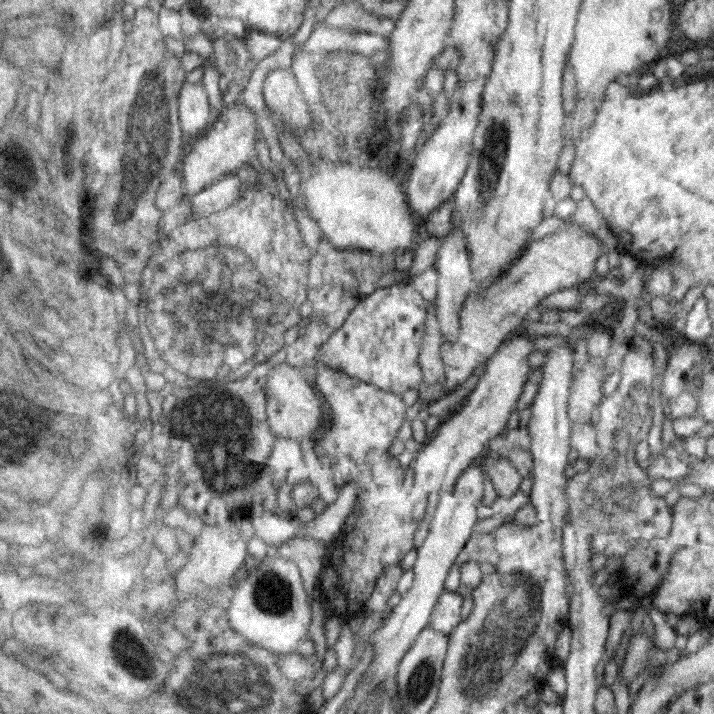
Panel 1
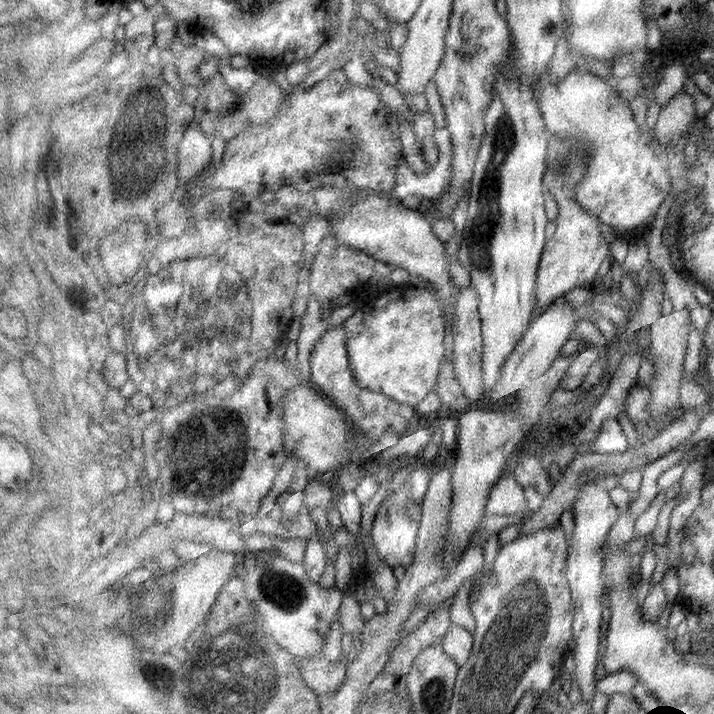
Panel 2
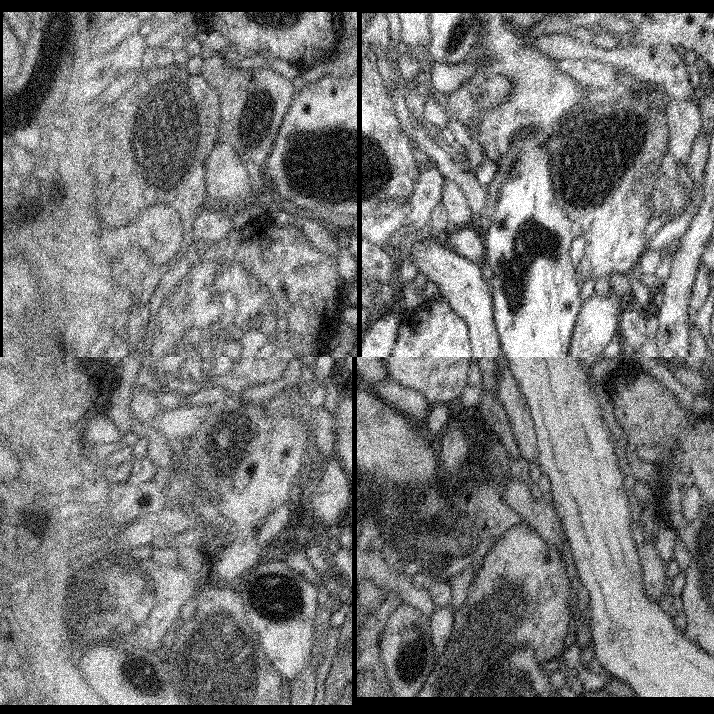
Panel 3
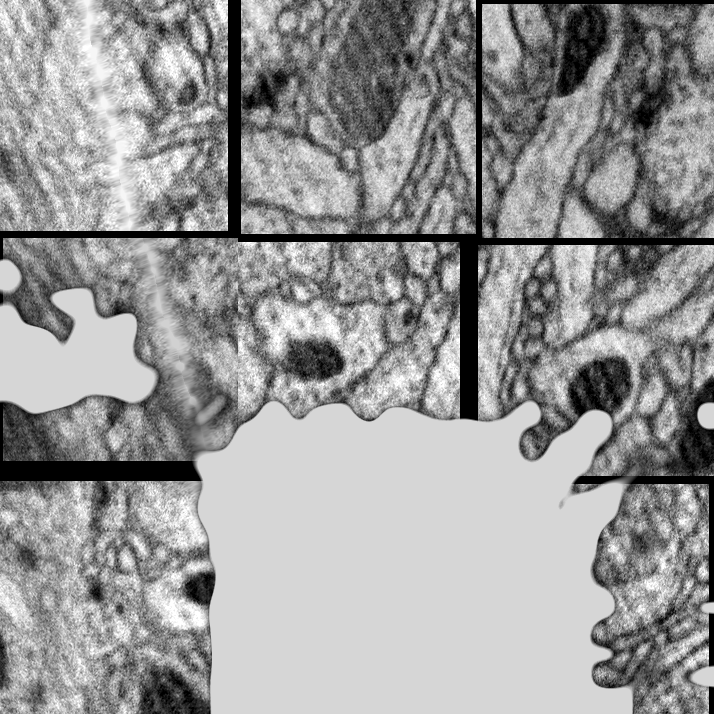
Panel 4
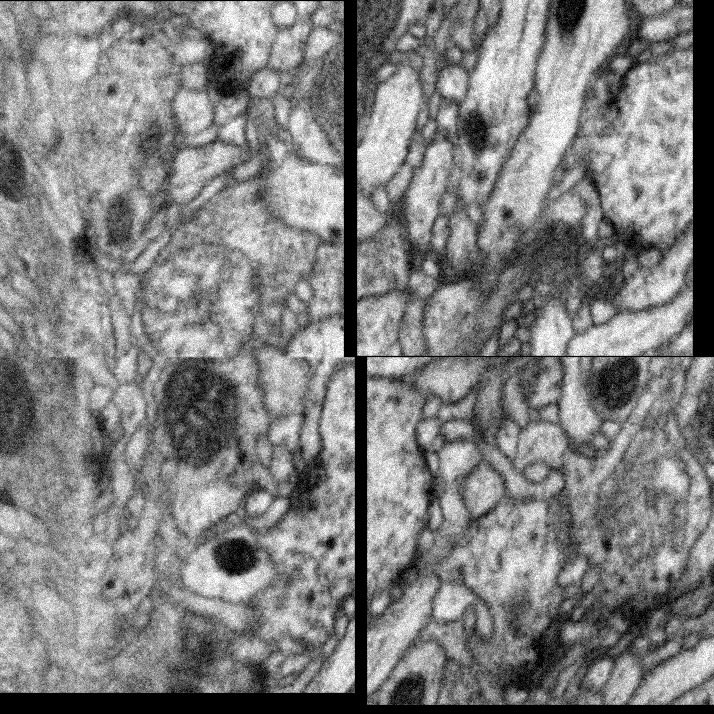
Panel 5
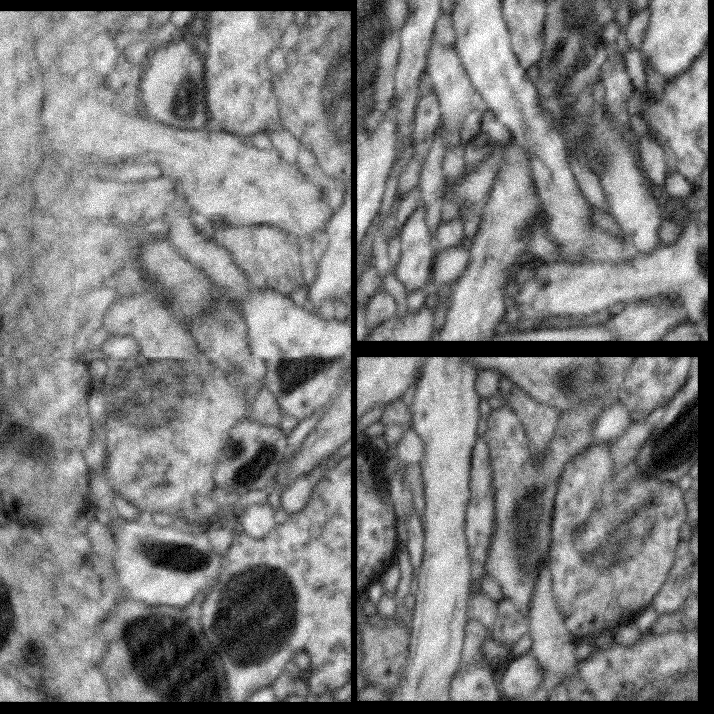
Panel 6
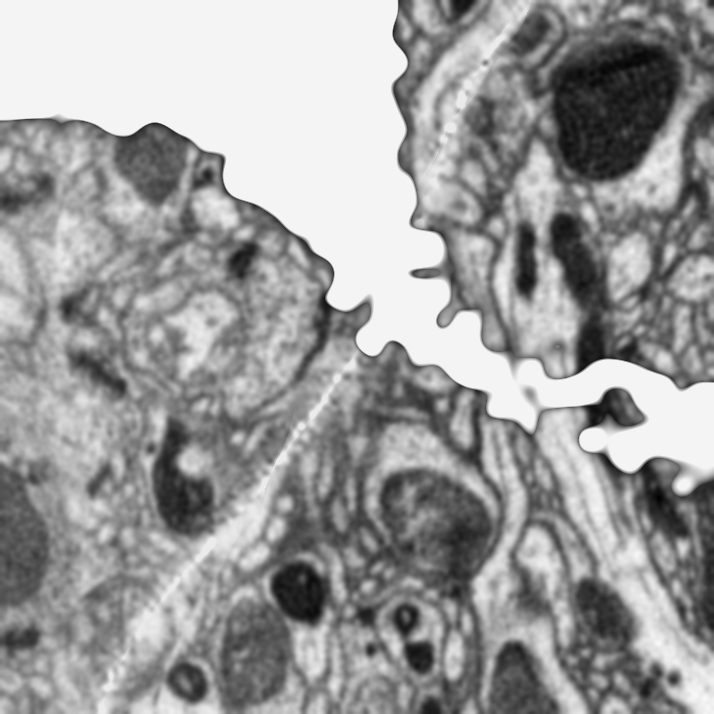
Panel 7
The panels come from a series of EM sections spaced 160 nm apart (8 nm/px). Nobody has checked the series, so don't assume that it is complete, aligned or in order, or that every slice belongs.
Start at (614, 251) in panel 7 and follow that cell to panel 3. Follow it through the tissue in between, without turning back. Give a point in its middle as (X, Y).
(596, 327)

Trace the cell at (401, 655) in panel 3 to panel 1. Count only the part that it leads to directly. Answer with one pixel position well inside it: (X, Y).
(421, 670)

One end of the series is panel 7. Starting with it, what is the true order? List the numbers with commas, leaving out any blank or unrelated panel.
7, 3, 2, 1, 5, 4, 6

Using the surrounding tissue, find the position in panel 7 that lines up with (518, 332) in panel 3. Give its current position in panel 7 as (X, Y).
(519, 298)

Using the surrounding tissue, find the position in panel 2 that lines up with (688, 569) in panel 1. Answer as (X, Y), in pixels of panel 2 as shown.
(693, 556)

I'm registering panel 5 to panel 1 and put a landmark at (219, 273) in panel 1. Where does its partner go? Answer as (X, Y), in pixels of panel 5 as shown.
(215, 268)

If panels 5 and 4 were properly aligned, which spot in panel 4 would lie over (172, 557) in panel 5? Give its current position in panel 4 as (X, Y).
(166, 591)

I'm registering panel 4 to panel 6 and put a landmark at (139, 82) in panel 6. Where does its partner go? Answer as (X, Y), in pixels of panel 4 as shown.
(136, 56)

